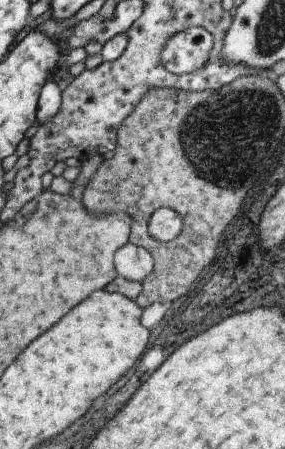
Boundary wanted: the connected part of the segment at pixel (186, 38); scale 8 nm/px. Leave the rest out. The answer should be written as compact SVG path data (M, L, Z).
M199 26L178 31L165 40L158 59L166 71L176 75L202 69L214 45L210 33Z

